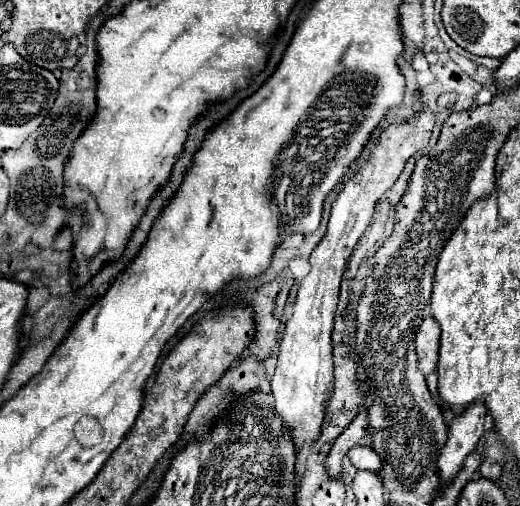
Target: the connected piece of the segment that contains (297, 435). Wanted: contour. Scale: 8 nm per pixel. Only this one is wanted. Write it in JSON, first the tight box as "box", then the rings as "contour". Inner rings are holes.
{"box":[272,107,436,451],"contour":[[[422,107],[414,113],[414,117],[404,123],[392,123],[388,127],[380,127],[376,137],[376,147],[368,155],[366,163],[342,185],[342,191],[332,201],[330,221],[324,239],[316,245],[310,255],[310,273],[302,279],[292,315],[286,321],[278,365],[272,379],[272,395],[276,397],[276,413],[284,419],[284,429],[292,433],[296,449],[300,451],[306,443],[312,445],[320,435],[320,425],[324,419],[324,403],[332,395],[332,345],[330,335],[334,327],[334,311],[338,303],[340,279],[346,269],[348,257],[352,255],[356,243],[366,231],[376,201],[396,183],[400,173],[404,171],[406,161],[422,151],[430,139],[432,127],[436,123],[436,115]]]}

